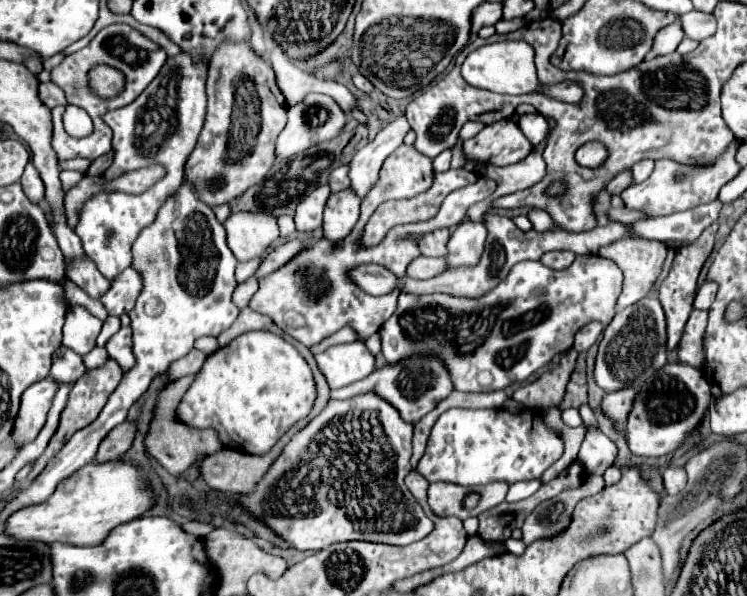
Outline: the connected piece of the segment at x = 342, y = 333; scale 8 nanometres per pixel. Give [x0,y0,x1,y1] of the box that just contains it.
[311,327,361,355]

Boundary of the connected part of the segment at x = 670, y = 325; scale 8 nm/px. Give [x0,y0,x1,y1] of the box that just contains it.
[659,223,717,351]

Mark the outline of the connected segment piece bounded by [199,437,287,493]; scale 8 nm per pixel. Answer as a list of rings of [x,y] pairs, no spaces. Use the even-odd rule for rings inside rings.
[[[283,437],[271,451],[263,455],[251,455],[251,453],[241,453],[235,449],[219,449],[213,455],[205,457],[199,473],[203,481],[213,487],[213,489],[223,489],[223,491],[235,491],[235,493],[247,493],[253,491],[255,483],[263,477],[263,471],[275,461],[279,451],[283,449],[283,443],[287,439]]]

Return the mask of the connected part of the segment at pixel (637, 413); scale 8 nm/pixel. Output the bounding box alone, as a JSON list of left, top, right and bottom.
[625,363,713,457]

